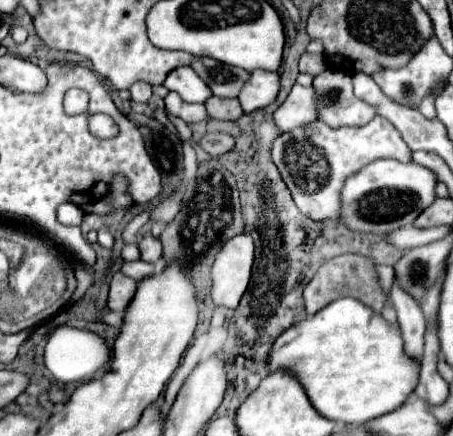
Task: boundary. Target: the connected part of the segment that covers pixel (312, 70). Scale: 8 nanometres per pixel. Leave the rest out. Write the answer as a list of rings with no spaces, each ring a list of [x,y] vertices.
[[[304,53],[300,57],[300,71],[304,71],[304,73],[318,75],[326,67],[328,67],[328,63],[326,63],[326,57],[322,53]]]

